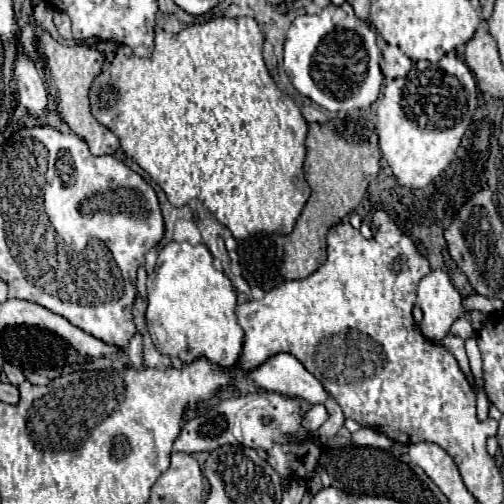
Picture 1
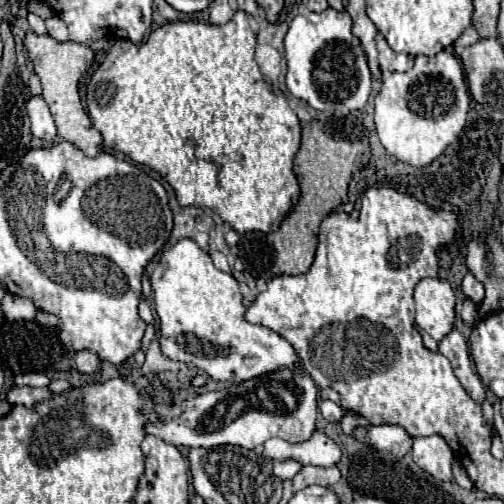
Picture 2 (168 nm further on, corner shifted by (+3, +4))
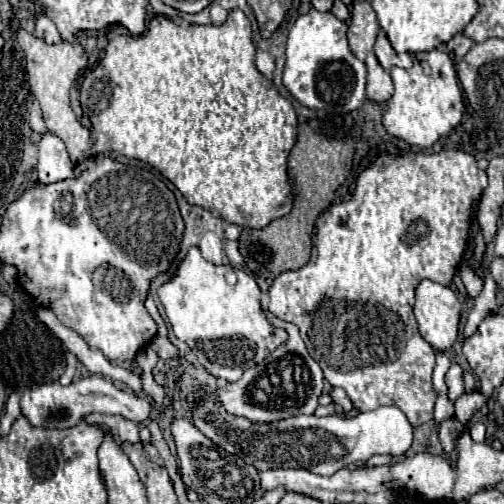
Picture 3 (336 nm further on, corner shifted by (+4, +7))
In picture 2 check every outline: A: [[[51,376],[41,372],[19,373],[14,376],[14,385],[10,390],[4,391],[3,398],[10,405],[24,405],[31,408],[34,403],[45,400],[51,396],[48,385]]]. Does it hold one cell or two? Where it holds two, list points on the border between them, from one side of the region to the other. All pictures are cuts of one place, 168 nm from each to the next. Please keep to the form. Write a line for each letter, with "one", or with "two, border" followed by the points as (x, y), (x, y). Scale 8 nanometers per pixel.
A: two, border (14, 385), (31, 386), (47, 387)

